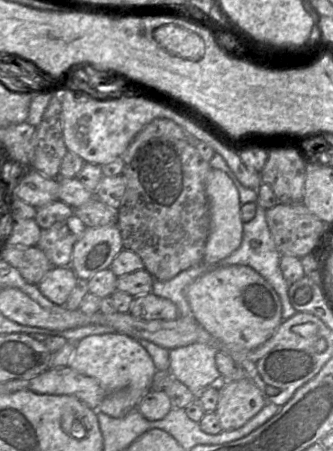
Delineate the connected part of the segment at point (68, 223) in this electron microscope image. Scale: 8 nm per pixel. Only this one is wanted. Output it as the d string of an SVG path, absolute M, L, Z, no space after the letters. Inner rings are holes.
M76 215L41 230L37 246L44 252L53 267L71 264L74 244L83 236L86 225Z

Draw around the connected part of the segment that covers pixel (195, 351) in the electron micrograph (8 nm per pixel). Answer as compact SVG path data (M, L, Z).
M200 343L169 350L170 373L172 377L184 384L194 395L198 396L209 386L217 385L222 380L216 363L217 350Z

